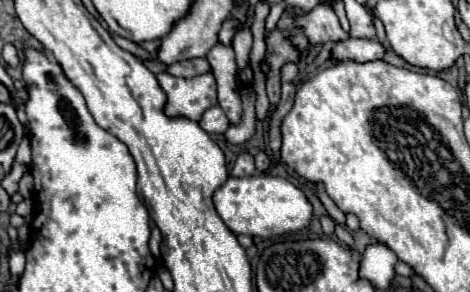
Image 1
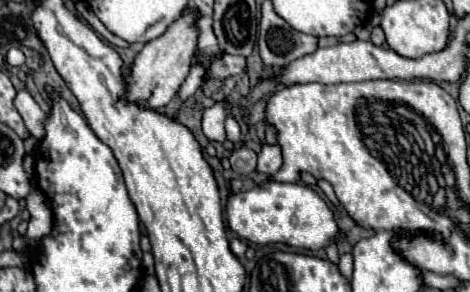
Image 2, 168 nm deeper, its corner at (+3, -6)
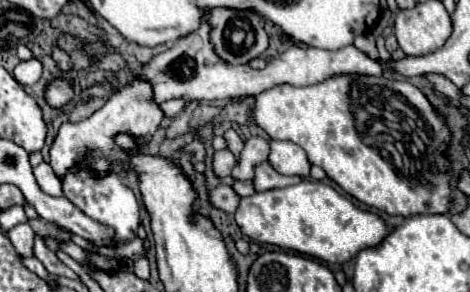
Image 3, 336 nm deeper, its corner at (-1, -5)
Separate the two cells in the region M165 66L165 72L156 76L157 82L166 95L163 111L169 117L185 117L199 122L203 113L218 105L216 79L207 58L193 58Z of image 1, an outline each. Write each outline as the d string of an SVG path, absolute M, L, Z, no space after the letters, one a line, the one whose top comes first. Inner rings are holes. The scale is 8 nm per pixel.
M193 58L164 66L165 72L174 77L190 78L212 71L207 58Z
M213 72L195 77L174 77L159 73L157 82L166 95L163 111L169 117L185 117L199 122L203 113L218 105L216 79Z

